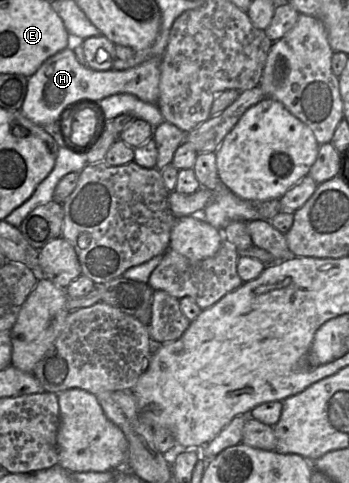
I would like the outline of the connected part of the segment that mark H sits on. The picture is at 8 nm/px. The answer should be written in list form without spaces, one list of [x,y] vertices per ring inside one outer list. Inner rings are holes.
[[[65,48],[45,60],[39,69],[28,78],[27,92],[20,111],[34,124],[44,126],[56,122],[65,106],[84,97],[99,101],[114,94],[128,93],[144,102],[157,105],[160,63],[160,57],[153,57],[127,70],[95,71],[80,64],[74,51]]]

